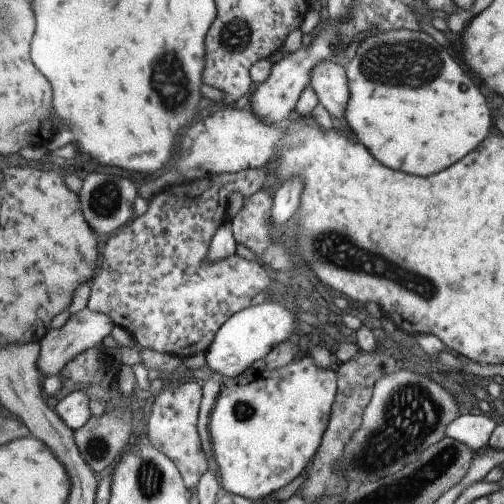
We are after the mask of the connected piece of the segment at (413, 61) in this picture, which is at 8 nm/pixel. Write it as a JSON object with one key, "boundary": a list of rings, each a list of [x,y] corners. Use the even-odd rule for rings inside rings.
{"boundary":[[[401,29],[380,32],[362,40],[356,47],[356,57],[344,67],[352,92],[344,120],[354,130],[358,140],[362,140],[362,144],[366,144],[366,148],[374,154],[374,158],[388,168],[422,176],[440,172],[462,160],[462,156],[482,145],[495,131],[492,112],[484,94],[450,53],[449,49],[436,44],[434,38],[424,32]]]}

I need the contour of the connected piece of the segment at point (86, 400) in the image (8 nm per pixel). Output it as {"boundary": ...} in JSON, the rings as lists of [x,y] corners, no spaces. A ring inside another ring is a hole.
{"boundary":[[[78,390],[69,396],[65,396],[58,403],[56,410],[70,428],[78,431],[92,419],[90,401],[91,394],[88,391]]]}

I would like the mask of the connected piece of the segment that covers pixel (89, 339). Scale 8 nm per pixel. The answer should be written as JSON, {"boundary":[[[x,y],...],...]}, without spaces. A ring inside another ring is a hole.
{"boundary":[[[89,307],[84,308],[81,314],[72,315],[62,329],[53,329],[41,342],[42,355],[39,359],[41,372],[49,376],[61,374],[80,354],[103,345],[104,340],[114,332],[116,325],[108,314],[91,310]]]}

